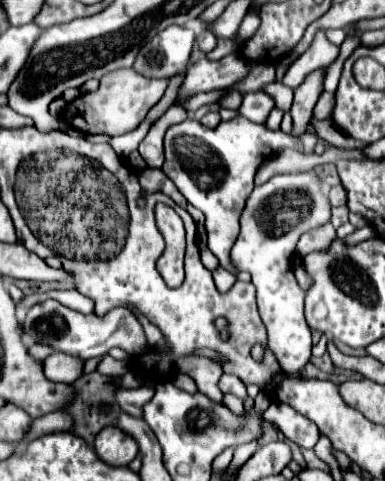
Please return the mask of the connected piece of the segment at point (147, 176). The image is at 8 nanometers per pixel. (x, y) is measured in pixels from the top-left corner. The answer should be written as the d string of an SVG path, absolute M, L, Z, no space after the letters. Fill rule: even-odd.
M147 167L143 171L139 171L139 181L141 181L141 187L147 189L147 191L163 191L167 193L177 205L181 205L185 211L189 211L189 215L195 219L195 223L203 223L203 213L199 209L195 209L193 205L189 205L185 201L185 197L181 197L181 193L177 193L175 185L169 181L169 177L165 177L165 173L161 169L153 169L153 167Z

